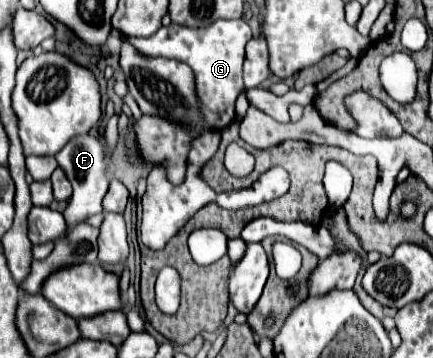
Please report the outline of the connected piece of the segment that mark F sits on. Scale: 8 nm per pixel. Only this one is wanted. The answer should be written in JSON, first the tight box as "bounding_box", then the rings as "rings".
{"bounding_box":[55,134,109,228],"rings":[[[77,134],[63,146],[57,154],[55,160],[59,168],[67,174],[69,182],[73,184],[73,196],[69,198],[69,204],[63,212],[69,228],[83,222],[87,216],[101,214],[103,212],[103,198],[109,190],[109,164],[105,156],[105,140],[99,134]]]}

